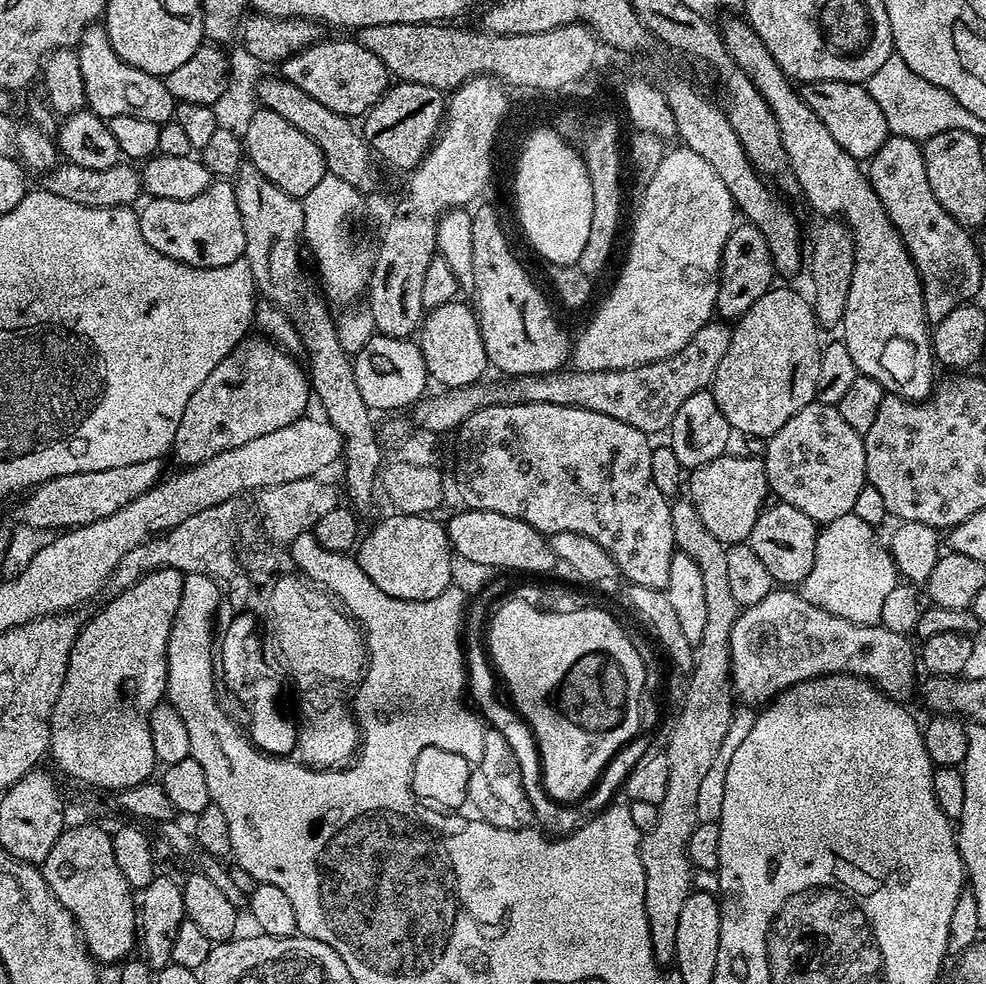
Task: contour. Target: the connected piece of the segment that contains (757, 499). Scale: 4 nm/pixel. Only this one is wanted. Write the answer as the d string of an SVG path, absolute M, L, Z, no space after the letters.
M732 455L719 456L714 462L691 469L686 480L687 495L698 510L698 518L702 518L702 526L725 546L747 541L750 530L754 530L754 522L765 507L764 499L770 496L763 459Z

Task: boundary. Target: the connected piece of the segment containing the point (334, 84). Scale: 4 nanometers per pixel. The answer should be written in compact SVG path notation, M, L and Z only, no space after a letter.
M321 39L283 61L282 68L284 79L294 82L298 90L306 90L306 94L310 94L310 98L318 98L322 106L330 106L330 110L349 118L363 117L379 103L390 87L386 65L355 39Z

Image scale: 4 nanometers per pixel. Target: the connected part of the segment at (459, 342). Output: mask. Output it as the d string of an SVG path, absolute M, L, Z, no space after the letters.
M454 299L431 309L423 317L423 323L418 329L418 343L428 367L428 375L445 389L461 388L483 381L484 371L490 368L486 346L482 342L480 321L469 305L467 308L460 303L459 299Z

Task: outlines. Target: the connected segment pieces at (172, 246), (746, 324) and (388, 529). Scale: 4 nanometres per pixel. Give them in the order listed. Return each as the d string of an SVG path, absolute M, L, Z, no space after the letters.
M216 178L211 181L208 188L194 198L186 198L185 201L149 199L149 204L139 209L140 229L142 238L158 254L166 254L174 258L182 266L189 268L217 268L218 266L230 266L230 262L241 259L246 246L246 232L242 230L242 214L238 214L236 205L236 189L227 179Z
M769 288L746 314L735 321L732 328L730 346L718 362L718 370L714 374L710 391L714 402L718 402L718 410L726 418L733 433L744 436L761 436L767 438L778 434L798 410L816 400L816 383L818 382L818 366L820 365L821 329L816 323L816 313L807 295L795 292L792 288Z
M395 514L372 528L368 537L358 544L358 559L362 570L378 590L386 590L394 598L403 600L429 600L438 598L453 583L452 543L448 540L448 529L428 514L410 516Z

